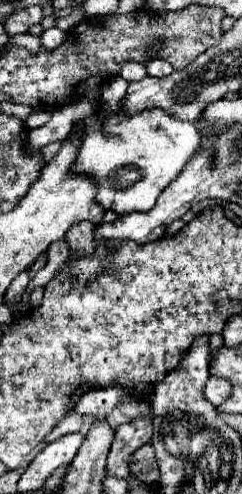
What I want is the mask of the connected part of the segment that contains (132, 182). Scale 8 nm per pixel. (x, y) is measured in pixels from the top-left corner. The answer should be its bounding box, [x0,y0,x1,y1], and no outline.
[69,76,201,214]

